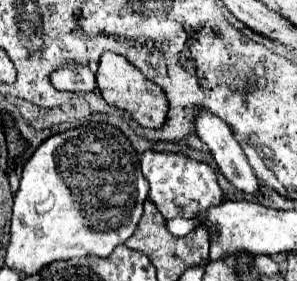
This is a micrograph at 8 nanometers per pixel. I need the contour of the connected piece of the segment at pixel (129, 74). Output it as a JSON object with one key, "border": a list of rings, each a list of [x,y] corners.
{"border":[[[106,51],[102,55],[100,67],[96,73],[96,83],[98,83],[98,89],[104,97],[104,101],[108,105],[114,105],[114,107],[130,113],[130,117],[138,125],[142,125],[146,129],[160,129],[166,123],[168,101],[166,101],[164,91],[156,83],[144,79],[144,75],[140,75],[140,71],[136,71],[136,67],[132,67],[122,55],[116,55],[110,51]]]}

